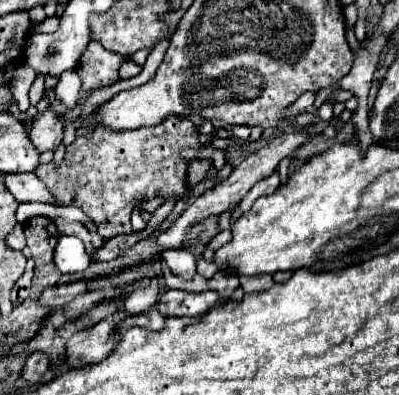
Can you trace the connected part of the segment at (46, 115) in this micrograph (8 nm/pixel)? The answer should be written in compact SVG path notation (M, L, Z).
M48 106L44 112L32 118L32 126L28 134L34 146L40 152L46 152L46 150L56 150L62 144L62 128L64 122L60 120L60 114L56 114L52 106Z

